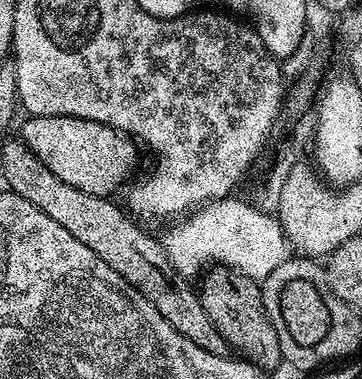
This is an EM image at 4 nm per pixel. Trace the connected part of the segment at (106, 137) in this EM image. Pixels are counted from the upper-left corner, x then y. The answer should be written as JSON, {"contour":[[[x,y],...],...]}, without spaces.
{"contour":[[[33,115],[26,120],[20,132],[21,139],[54,172],[54,176],[58,176],[58,180],[82,192],[107,198],[115,195],[115,190],[137,173],[136,161],[140,158],[137,143],[123,130],[78,116]]]}

